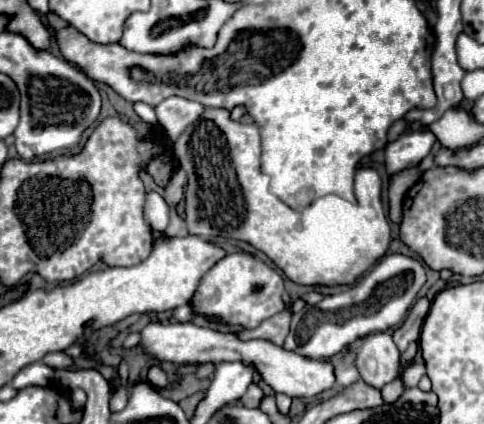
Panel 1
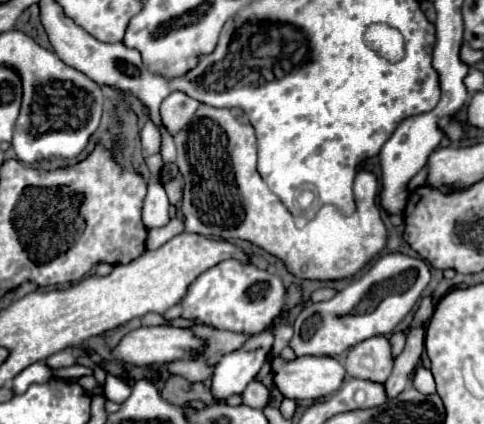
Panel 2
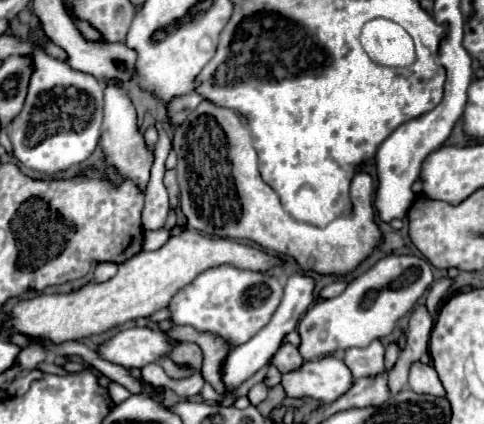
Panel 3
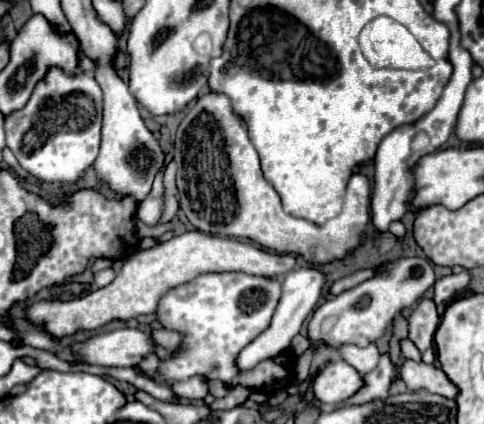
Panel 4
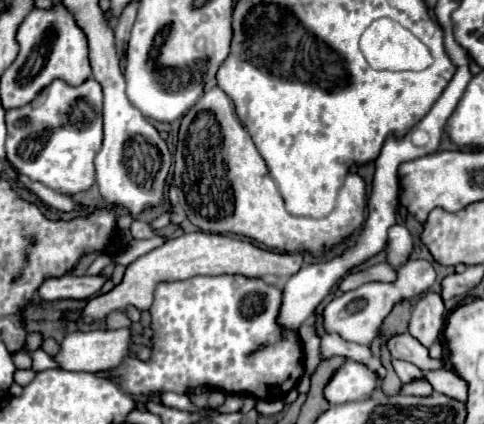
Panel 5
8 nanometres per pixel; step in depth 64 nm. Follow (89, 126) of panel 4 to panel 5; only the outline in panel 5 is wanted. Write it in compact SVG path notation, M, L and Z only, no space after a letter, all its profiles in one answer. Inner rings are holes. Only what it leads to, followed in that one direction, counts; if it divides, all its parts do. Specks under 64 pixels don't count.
M94 78L76 88L54 80L28 106L8 110L6 128L6 158L16 172L64 196L94 186L94 156L102 146L102 88Z

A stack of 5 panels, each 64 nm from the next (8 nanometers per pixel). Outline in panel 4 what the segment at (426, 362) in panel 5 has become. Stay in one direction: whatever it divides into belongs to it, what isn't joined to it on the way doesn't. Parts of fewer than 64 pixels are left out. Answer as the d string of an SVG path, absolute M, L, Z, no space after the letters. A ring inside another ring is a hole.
M408 338L400 340L400 356L402 356L402 358L408 358L408 360L414 360L414 362L422 362L420 350L418 350L418 348L414 346L414 342L408 340Z

